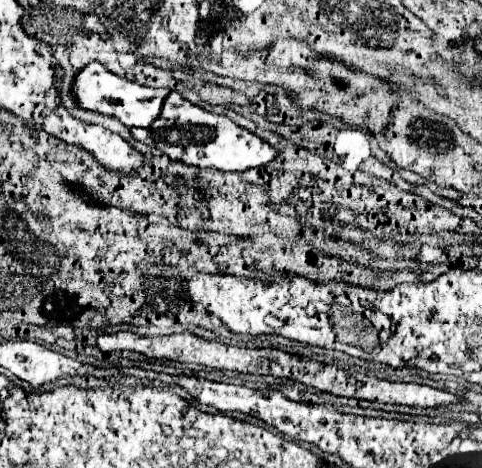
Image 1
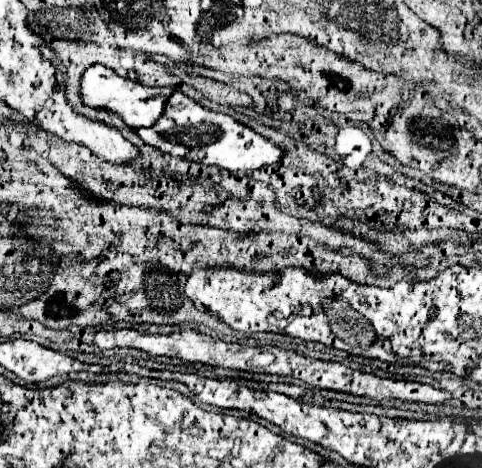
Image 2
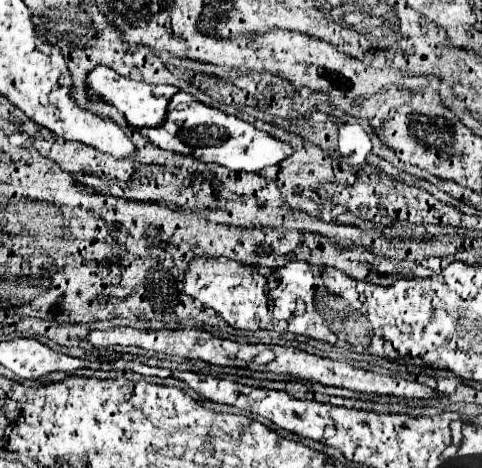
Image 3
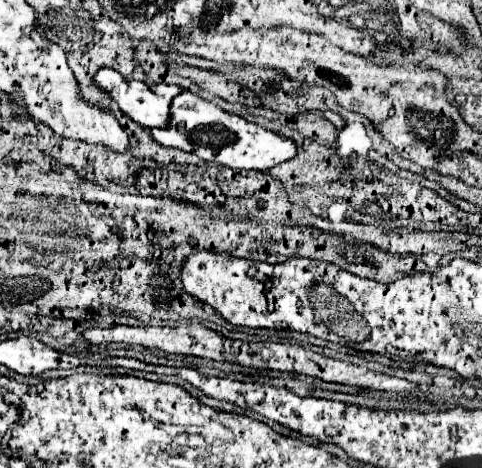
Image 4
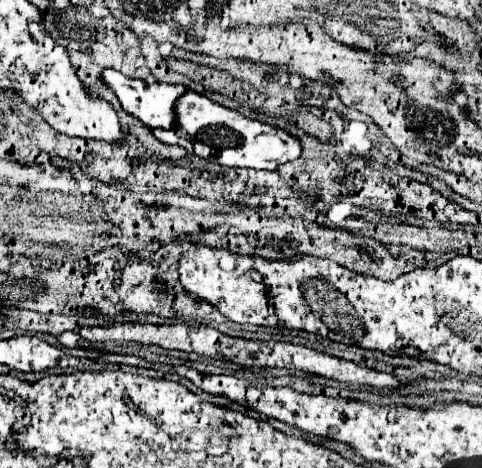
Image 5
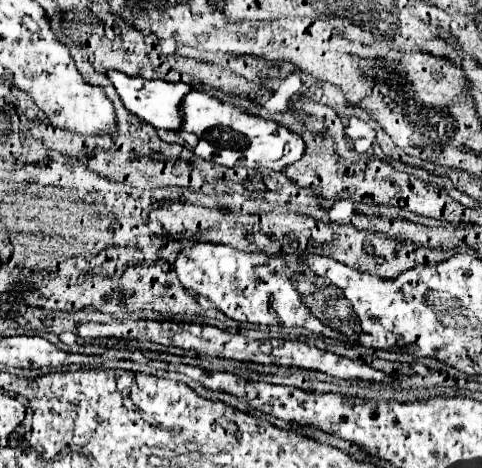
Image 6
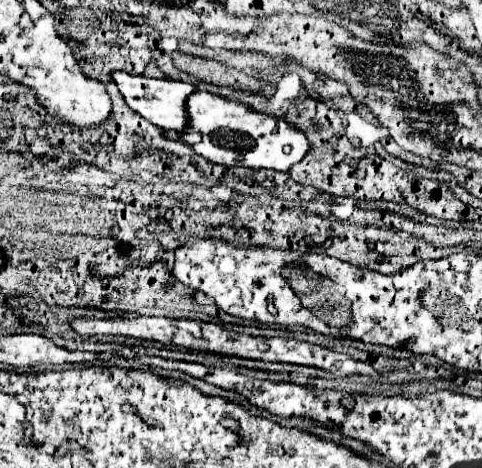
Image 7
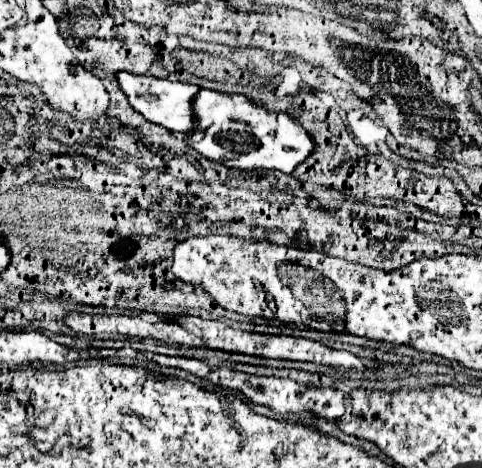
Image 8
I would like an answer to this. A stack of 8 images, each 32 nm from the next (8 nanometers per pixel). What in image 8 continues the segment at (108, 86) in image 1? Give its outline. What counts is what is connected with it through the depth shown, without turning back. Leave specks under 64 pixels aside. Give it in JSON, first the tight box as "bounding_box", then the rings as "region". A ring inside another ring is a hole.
{"bounding_box":[118,72,200,132],"region":[[[120,72],[118,82],[122,92],[128,96],[134,110],[138,110],[146,120],[160,124],[172,132],[192,132],[196,128],[196,116],[192,112],[192,102],[200,92],[200,86],[180,82],[180,80],[164,80],[154,76],[136,76],[130,72]]]}

